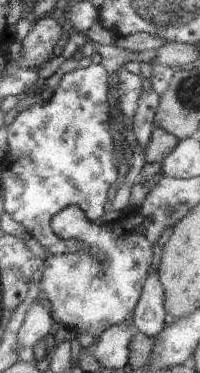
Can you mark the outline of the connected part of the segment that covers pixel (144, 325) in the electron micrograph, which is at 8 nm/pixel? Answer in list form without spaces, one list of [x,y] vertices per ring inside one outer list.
[[[150,270],[142,290],[131,323],[137,332],[154,339],[165,327],[167,314],[163,305],[165,301],[163,288],[156,270]]]

